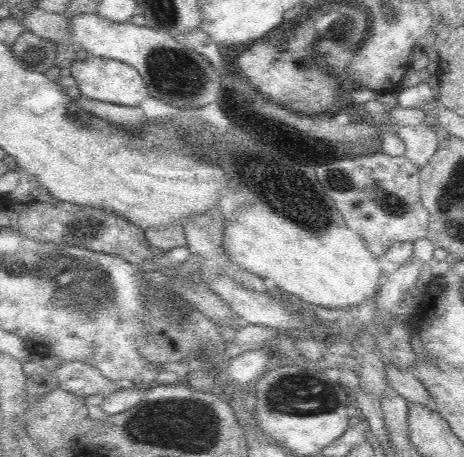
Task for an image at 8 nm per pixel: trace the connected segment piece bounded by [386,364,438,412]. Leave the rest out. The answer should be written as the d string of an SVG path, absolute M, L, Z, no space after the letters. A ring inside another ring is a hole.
M390 364L386 370L388 370L386 376L388 376L388 382L390 382L390 390L398 392L410 404L422 404L424 408L430 408L432 412L438 412L438 406L432 400L430 392L424 388L424 384L420 380L414 380L412 368L402 370L402 368Z

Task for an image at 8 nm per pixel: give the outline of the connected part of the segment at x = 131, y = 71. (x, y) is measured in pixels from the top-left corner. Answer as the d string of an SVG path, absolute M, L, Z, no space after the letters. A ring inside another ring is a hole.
M80 56L72 64L70 72L76 78L82 96L90 100L102 100L102 102L112 102L112 104L122 104L122 106L138 106L146 98L146 88L144 88L146 82L140 76L140 72L130 64L122 64L120 60L96 58L96 60L84 62L84 56Z

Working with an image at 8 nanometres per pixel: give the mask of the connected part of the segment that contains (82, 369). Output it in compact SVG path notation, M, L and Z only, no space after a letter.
M62 362L56 370L52 370L52 374L60 382L60 390L82 398L88 398L92 394L108 396L116 390L114 382L106 378L94 364L88 366L84 362Z

